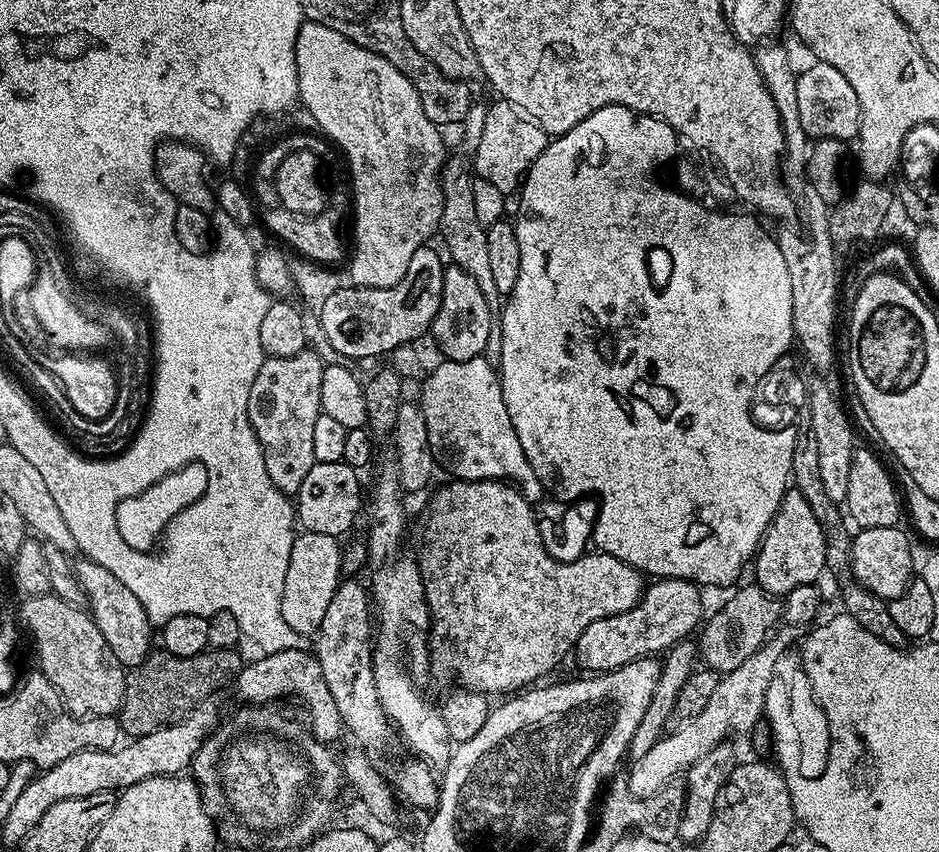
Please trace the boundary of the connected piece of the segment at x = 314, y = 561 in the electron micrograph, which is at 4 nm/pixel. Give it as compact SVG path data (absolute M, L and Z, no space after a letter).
M301 531L293 539L290 550L290 566L286 566L286 586L282 590L282 618L286 618L286 626L305 638L315 637L322 626L322 618L326 614L326 606L330 606L330 598L334 598L334 590L342 579L342 544L337 537L330 534L314 534Z

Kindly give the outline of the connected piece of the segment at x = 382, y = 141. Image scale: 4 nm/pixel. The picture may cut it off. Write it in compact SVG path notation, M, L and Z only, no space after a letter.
M305 22L300 25L296 36L296 69L298 70L299 103L308 107L310 115L316 119L316 124L344 151L348 159L348 168L352 171L352 208L356 211L356 253L352 256L353 285L363 288L390 288L398 283L407 267L410 265L414 252L429 243L431 236L437 231L442 206L444 205L444 190L441 184L442 169L446 163L444 156L444 140L440 137L441 129L430 118L426 118L426 110L422 110L422 102L418 98L418 90L396 67L377 52L358 46L353 40L347 40L338 30L330 30L330 26Z

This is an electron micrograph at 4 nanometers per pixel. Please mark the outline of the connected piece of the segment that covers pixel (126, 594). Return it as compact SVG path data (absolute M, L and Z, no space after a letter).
M89 558L80 559L82 560L75 561L74 567L76 576L84 588L92 621L98 626L98 630L102 630L102 638L106 638L110 650L114 650L114 658L118 658L118 662L124 669L136 668L148 657L149 652L153 651L154 625L152 621L149 620L142 602L138 602L138 598L134 598L134 594L130 594L130 589L122 586L122 582L118 582L118 578L114 578L114 574L106 570L106 566L95 564Z

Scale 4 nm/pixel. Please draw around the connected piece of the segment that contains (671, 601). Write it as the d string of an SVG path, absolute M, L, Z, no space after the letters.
M657 579L641 591L639 602L630 610L590 622L576 640L574 657L588 671L585 673L599 674L667 652L701 627L700 592L690 580Z

